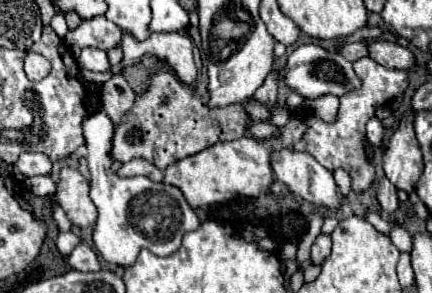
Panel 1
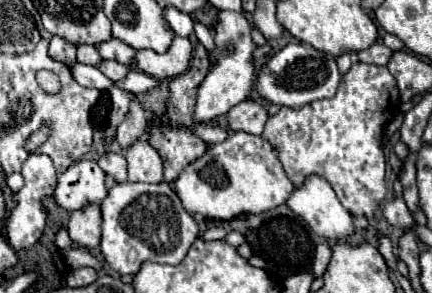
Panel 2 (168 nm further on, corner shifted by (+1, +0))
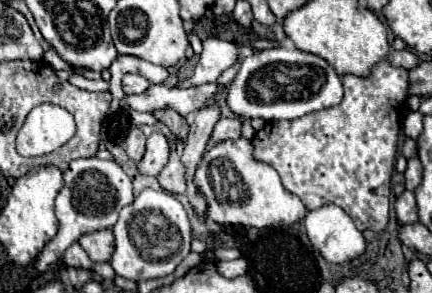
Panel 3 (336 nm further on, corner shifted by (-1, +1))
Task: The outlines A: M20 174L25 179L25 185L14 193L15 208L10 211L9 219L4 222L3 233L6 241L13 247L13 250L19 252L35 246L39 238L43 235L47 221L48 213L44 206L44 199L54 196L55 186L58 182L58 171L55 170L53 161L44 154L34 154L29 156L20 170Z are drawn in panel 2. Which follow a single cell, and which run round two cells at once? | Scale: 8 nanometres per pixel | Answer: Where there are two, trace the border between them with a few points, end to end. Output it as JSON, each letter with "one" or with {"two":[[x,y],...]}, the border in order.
{"A":"one"}

